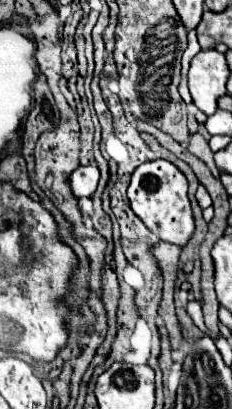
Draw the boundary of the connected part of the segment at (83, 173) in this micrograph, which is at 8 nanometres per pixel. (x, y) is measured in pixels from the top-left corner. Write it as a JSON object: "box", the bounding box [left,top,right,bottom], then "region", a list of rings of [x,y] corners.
{"box":[70,165,100,199],"region":[[[88,165],[88,167],[78,167],[70,173],[70,191],[76,199],[82,197],[90,197],[96,191],[100,179],[100,171],[96,165]]]}

